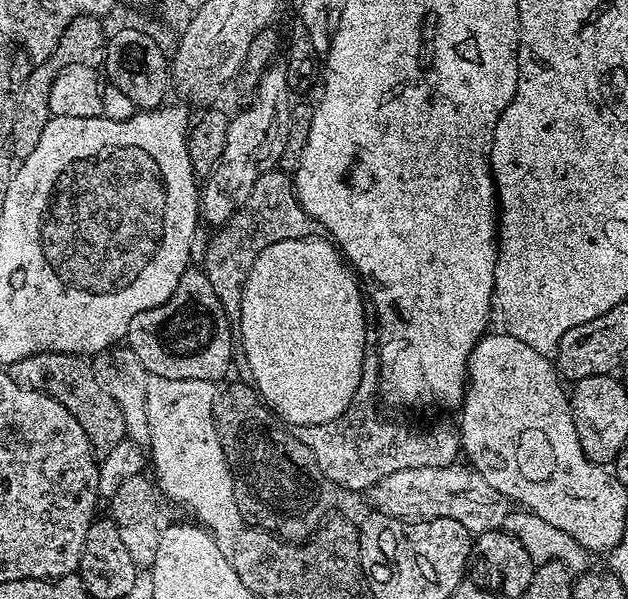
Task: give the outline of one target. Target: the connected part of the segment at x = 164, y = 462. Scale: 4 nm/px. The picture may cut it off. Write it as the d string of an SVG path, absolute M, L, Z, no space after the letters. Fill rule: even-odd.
M148 375L146 411L149 415L150 436L147 442L158 489L165 496L167 494L171 499L191 508L198 523L210 530L217 540L217 548L229 558L231 548L235 546L233 540L237 540L241 526L235 512L235 477L224 454L212 414L216 393L216 385L209 381L173 380L171 377Z

